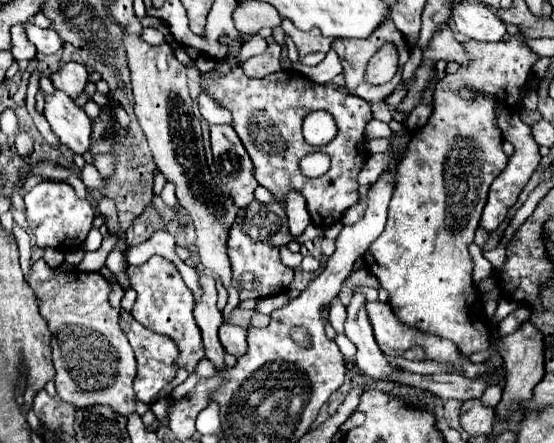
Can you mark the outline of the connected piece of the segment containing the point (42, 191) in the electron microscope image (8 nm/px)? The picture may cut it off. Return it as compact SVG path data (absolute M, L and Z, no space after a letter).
M41 181L25 195L25 217L33 227L37 247L53 247L61 251L79 249L93 227L95 207L87 199L79 199L71 185L57 181Z

